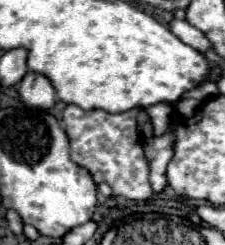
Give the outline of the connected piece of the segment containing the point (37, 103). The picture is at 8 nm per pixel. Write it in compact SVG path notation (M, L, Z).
M27 72L23 76L21 86L19 86L19 96L31 108L47 110L55 104L55 90L51 82L45 76L33 74L33 72Z

